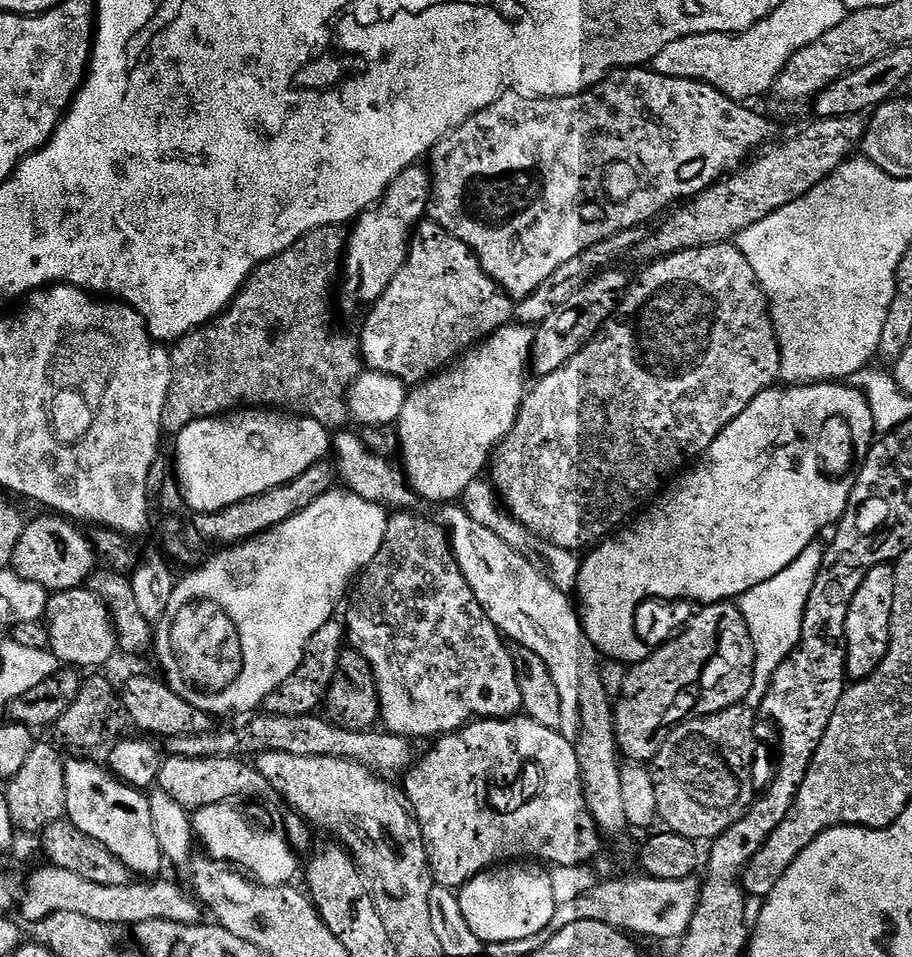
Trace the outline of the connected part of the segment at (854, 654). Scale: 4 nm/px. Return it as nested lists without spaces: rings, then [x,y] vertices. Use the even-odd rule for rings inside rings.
[[[879,564],[866,574],[862,586],[858,586],[858,594],[854,594],[854,602],[850,602],[850,610],[846,614],[846,634],[844,642],[848,649],[847,675],[853,681],[864,680],[886,658],[890,642],[890,618],[894,610],[894,586],[896,570],[892,564]]]

